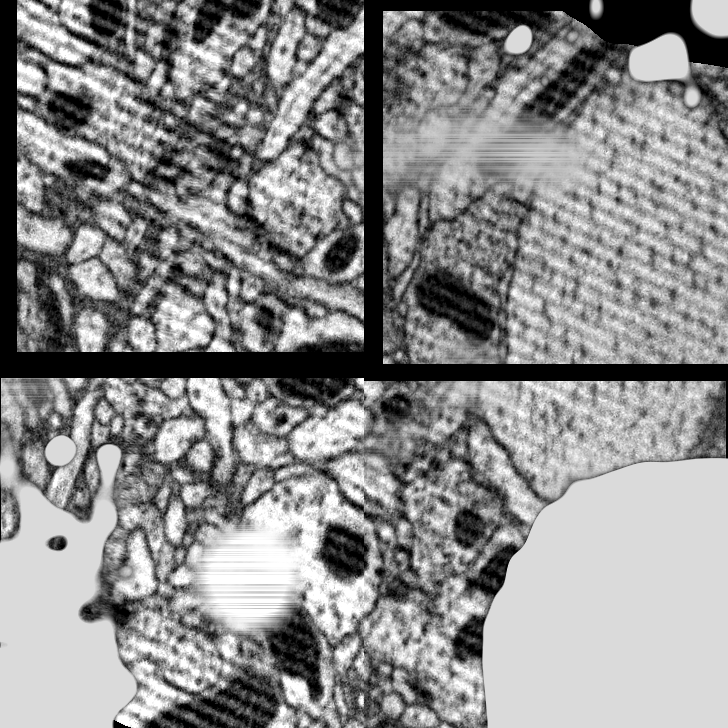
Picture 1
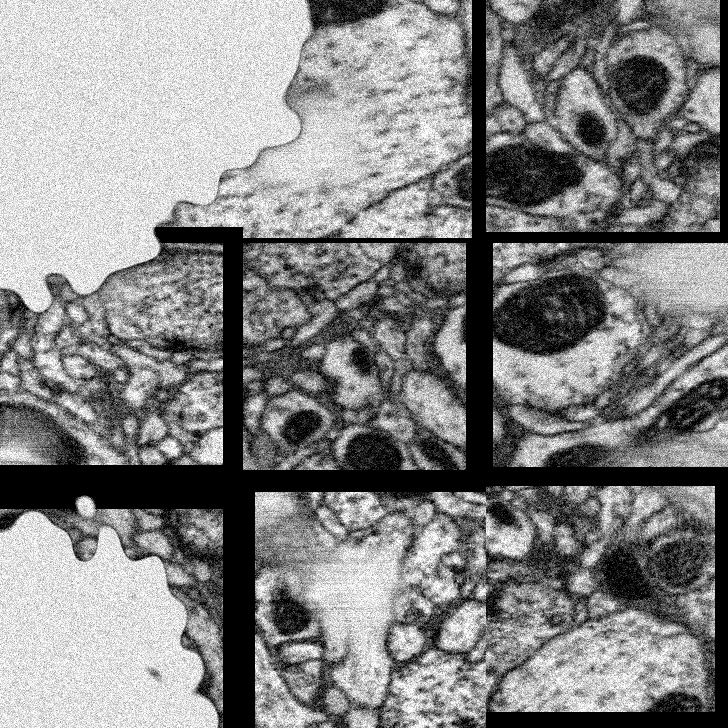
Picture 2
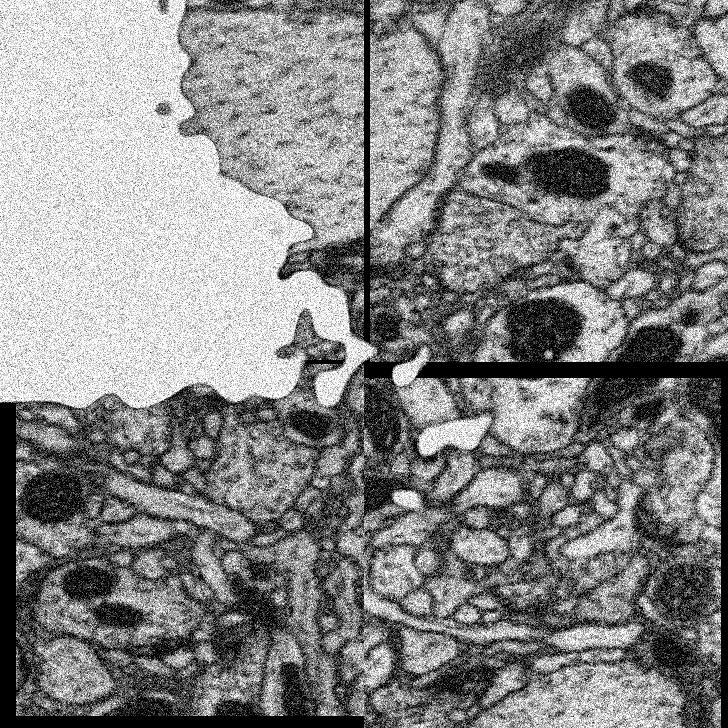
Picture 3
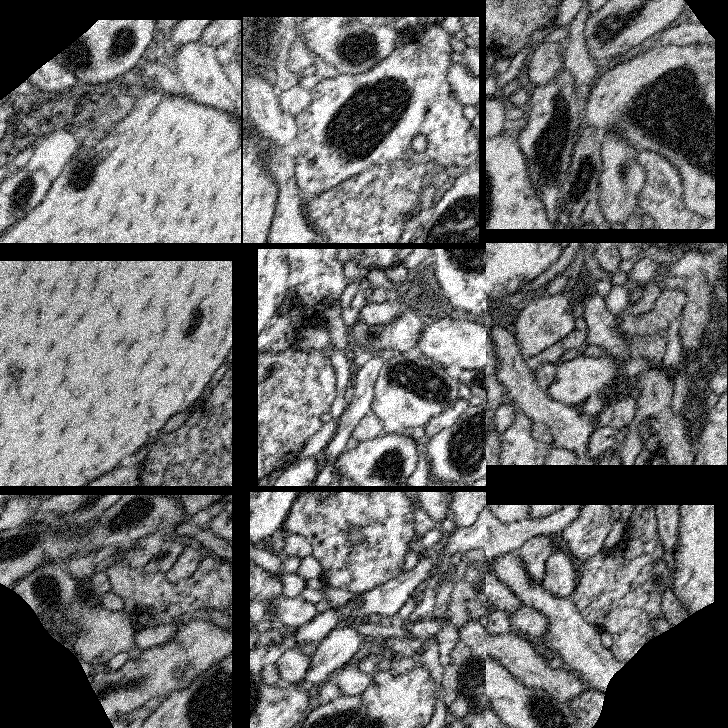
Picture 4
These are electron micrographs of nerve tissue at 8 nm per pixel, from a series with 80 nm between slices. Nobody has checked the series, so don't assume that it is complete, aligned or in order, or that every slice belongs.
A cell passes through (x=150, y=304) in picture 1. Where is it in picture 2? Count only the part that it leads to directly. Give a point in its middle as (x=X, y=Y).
(x=429, y=544)

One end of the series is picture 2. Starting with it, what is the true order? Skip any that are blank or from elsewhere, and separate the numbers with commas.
2, 4, 3, 1

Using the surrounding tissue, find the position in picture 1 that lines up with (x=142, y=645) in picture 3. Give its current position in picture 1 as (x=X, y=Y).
(x=170, y=38)

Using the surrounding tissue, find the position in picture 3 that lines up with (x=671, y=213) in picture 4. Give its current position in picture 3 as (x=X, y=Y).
(x=684, y=496)

